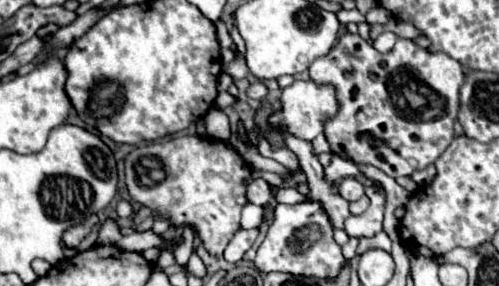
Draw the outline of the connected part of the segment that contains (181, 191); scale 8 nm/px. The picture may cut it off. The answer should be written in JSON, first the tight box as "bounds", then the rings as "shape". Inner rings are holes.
{"bounds":[125,135,249,255],"shape":[[[183,135],[163,143],[135,147],[125,161],[125,181],[131,197],[143,203],[145,207],[151,207],[155,217],[167,217],[173,225],[193,227],[211,255],[223,255],[233,233],[239,229],[241,209],[247,203],[245,185],[243,185],[243,179],[247,175],[249,175],[249,167],[235,151],[231,151],[223,141],[215,141],[199,135]]]}

